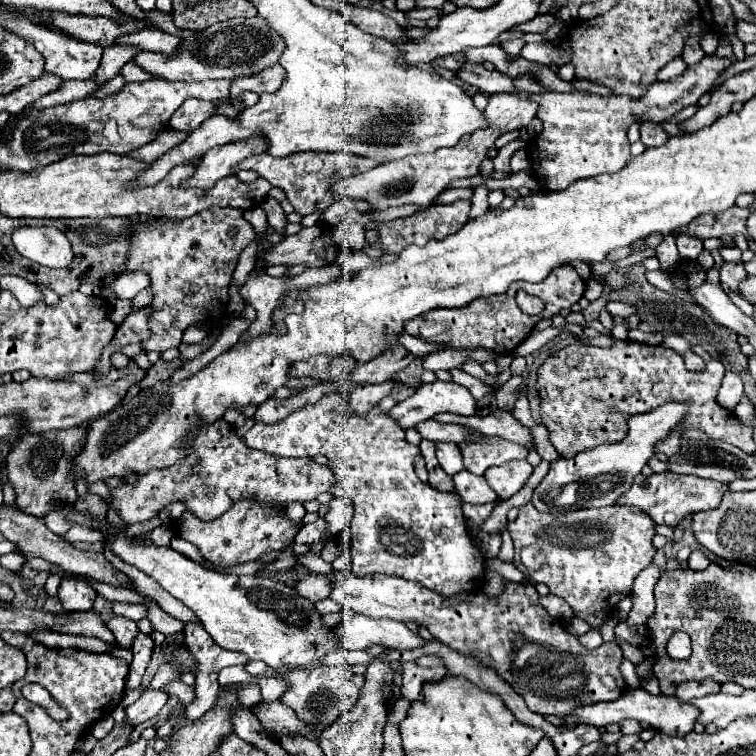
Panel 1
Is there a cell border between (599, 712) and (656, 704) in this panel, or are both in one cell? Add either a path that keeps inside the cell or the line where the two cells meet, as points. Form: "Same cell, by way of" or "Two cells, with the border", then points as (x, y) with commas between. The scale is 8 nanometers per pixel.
Same cell, by way of (623, 705)

